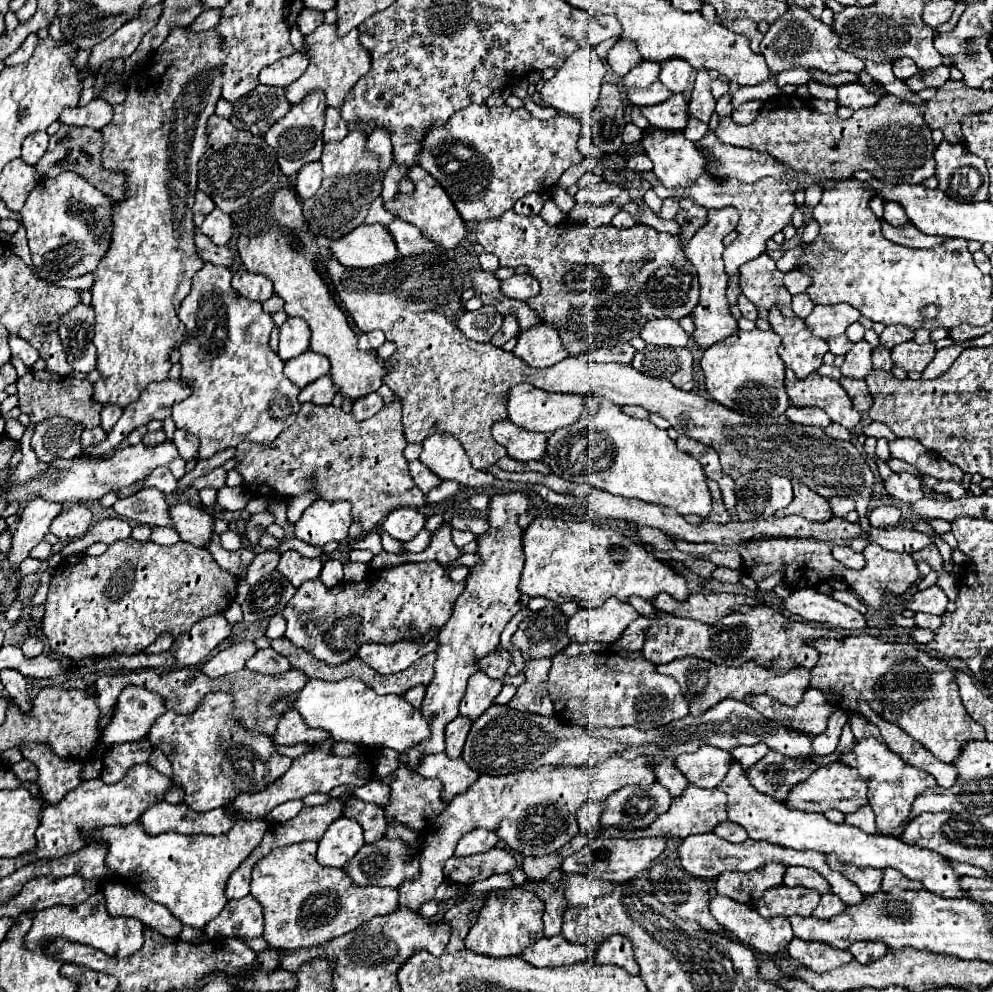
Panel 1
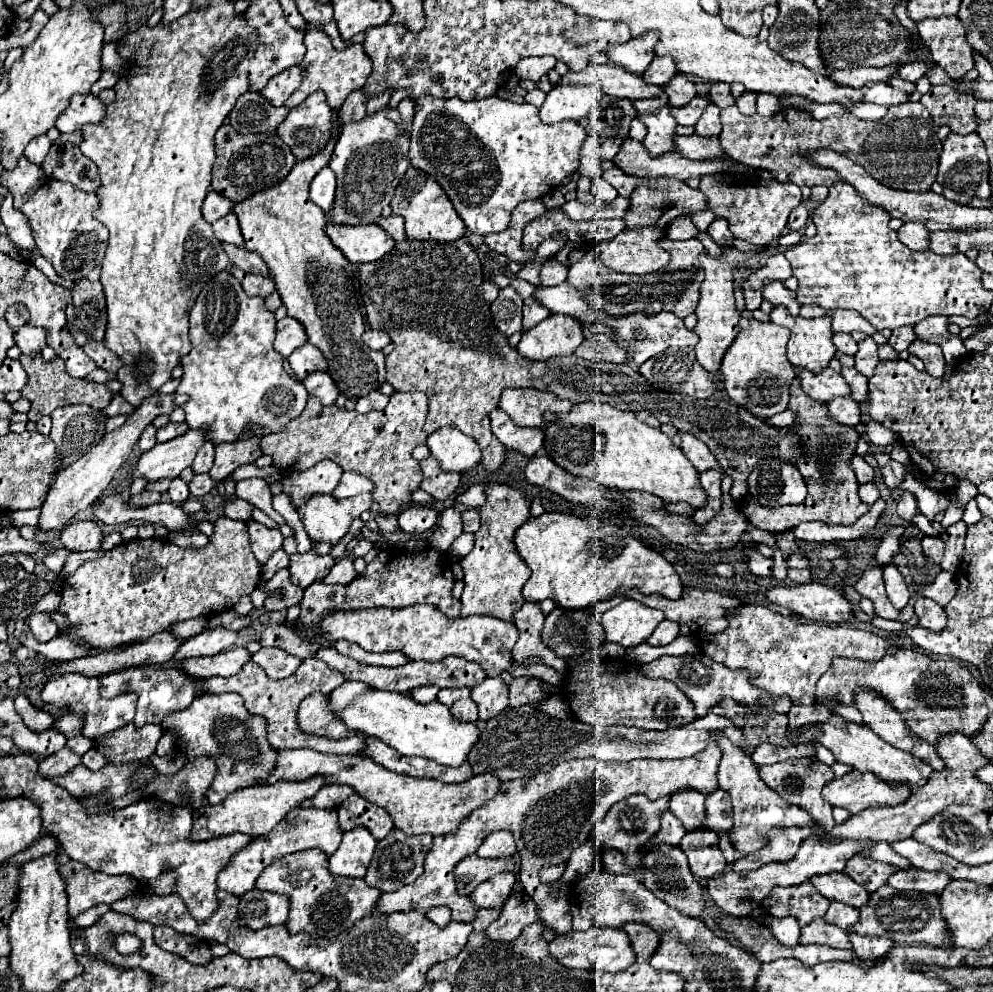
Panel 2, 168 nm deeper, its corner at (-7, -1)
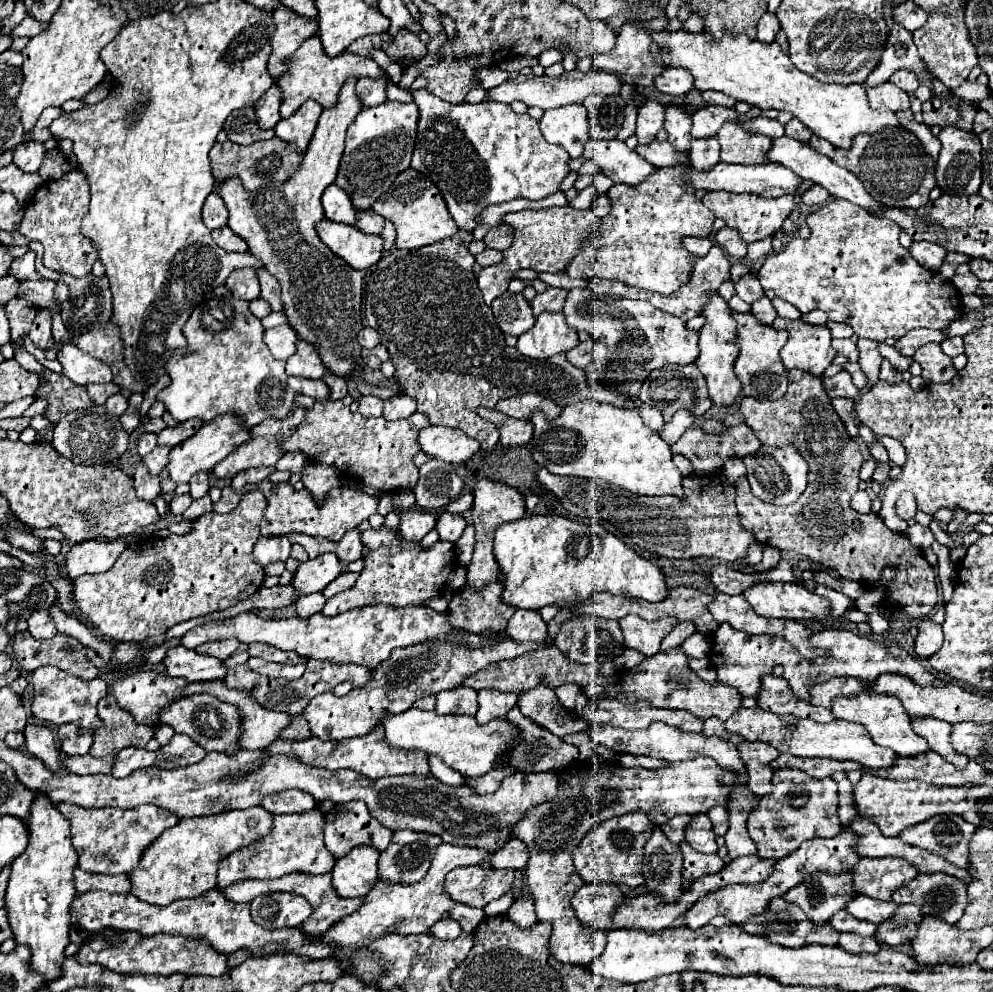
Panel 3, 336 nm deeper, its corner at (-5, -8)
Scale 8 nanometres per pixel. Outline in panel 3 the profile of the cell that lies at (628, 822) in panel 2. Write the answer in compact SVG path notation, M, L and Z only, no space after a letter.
M643 810L629 812L623 816L615 816L599 826L595 826L573 850L573 862L577 874L585 882L613 882L613 884L625 884L625 886L639 886L643 884L641 876L641 862L643 862L643 846L653 834L651 820Z

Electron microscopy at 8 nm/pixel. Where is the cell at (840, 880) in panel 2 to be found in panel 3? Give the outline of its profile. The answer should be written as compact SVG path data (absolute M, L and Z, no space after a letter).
M855 894L847 904L845 910L851 912L859 920L867 920L873 924L879 924L883 918L889 918L895 914L895 902L881 902L875 898L867 898L863 894Z

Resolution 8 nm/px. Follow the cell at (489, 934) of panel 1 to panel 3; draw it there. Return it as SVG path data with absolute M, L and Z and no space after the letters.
M517 898L513 906L507 910L507 918L519 928L531 928L537 922L531 898Z

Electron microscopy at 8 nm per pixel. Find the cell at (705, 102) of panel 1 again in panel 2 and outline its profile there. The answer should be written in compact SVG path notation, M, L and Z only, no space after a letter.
M711 103L705 113L701 115L699 123L695 125L695 133L701 137L719 137L721 133L721 121L719 121L719 107Z

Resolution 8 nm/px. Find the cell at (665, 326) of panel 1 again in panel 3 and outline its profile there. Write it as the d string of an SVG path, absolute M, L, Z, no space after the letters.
M573 288L567 294L563 316L571 328L589 330L595 342L595 360L591 366L595 376L609 388L625 392L631 398L639 394L639 388L651 370L667 364L691 364L699 356L699 334L695 330L687 330L683 320L651 306L649 302L611 300L607 296L597 296L587 288Z

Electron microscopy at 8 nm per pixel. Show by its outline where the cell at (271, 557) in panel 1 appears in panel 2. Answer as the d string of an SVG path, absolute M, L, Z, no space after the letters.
M279 549L279 551L275 551L273 555L271 555L271 559L263 565L263 581L269 581L279 569L283 569L283 567L287 567L289 565L289 555L283 551L283 549Z

